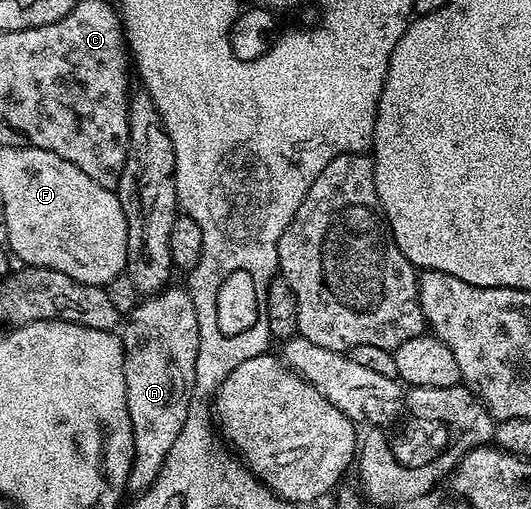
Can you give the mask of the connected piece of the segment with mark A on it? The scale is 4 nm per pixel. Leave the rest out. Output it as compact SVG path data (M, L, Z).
M172 284L137 302L130 317L122 326L123 354L122 373L126 376L126 408L130 412L130 424L134 432L134 448L130 452L126 486L129 491L143 492L158 476L170 448L174 448L174 440L178 440L178 432L182 432L182 424L186 424L188 409L194 401L198 360L198 312L194 312L194 300L187 289L180 287L179 290Z

